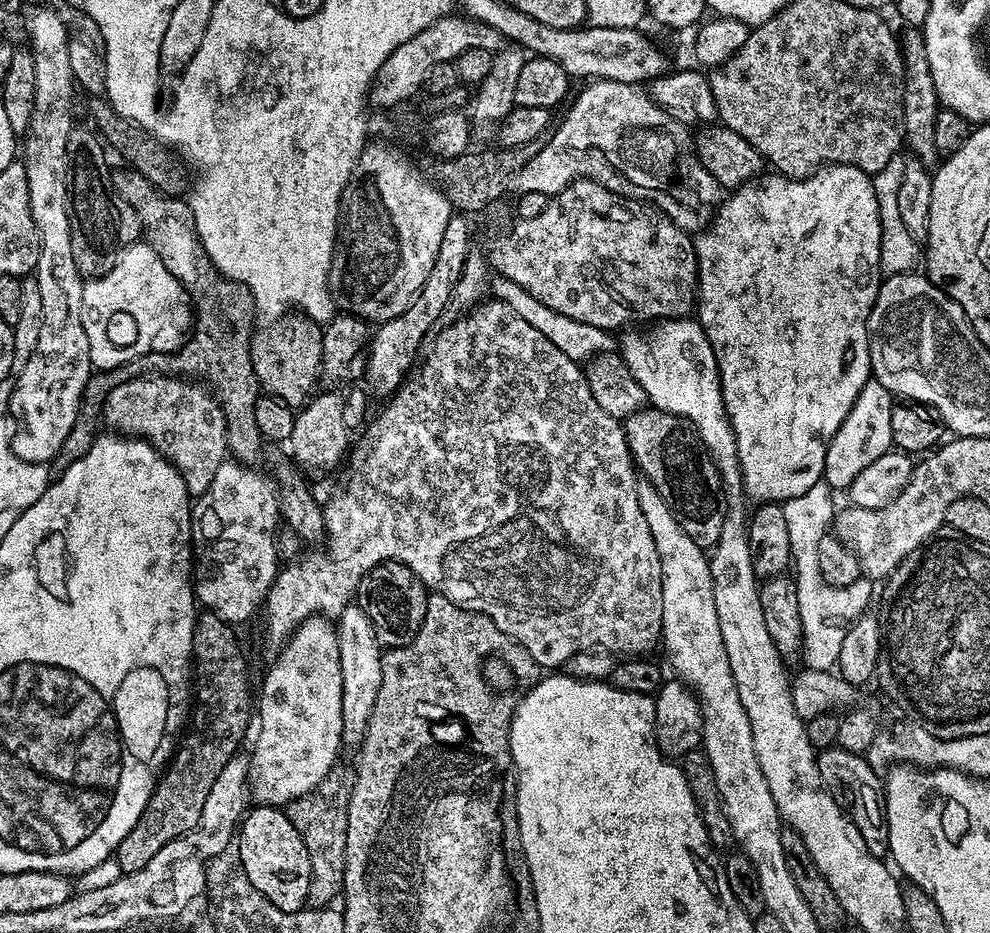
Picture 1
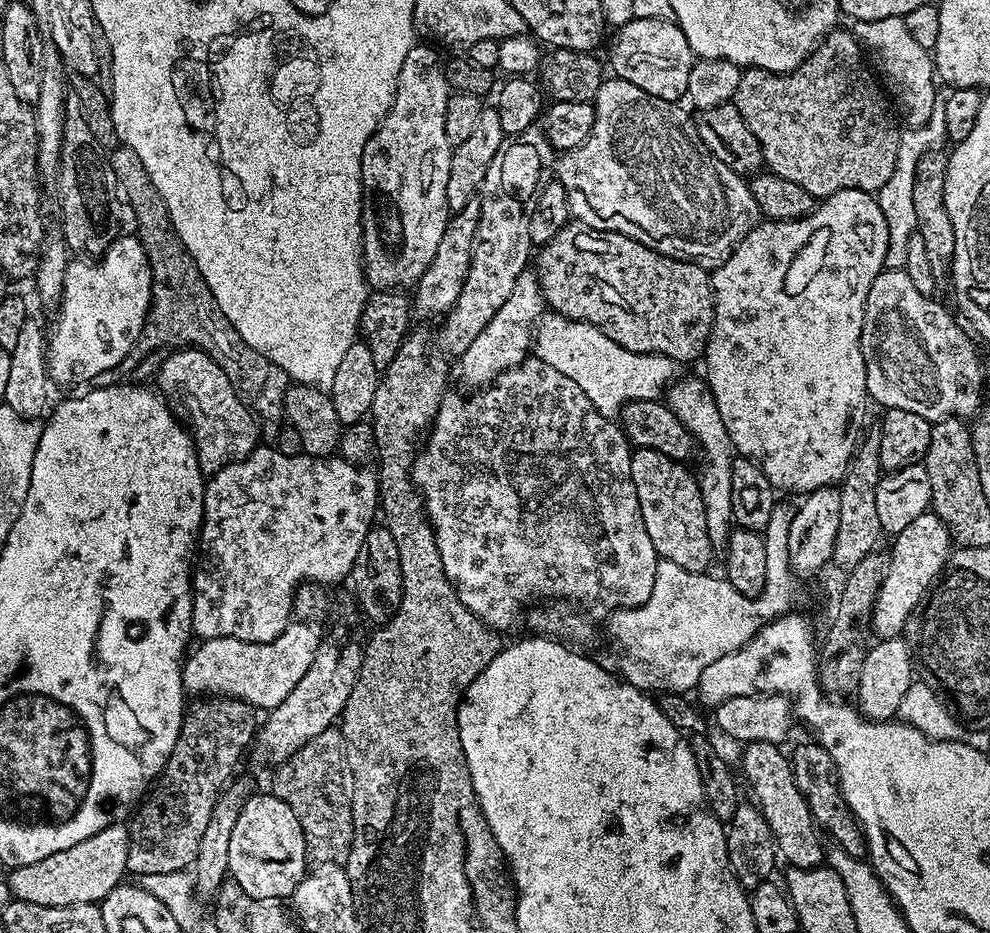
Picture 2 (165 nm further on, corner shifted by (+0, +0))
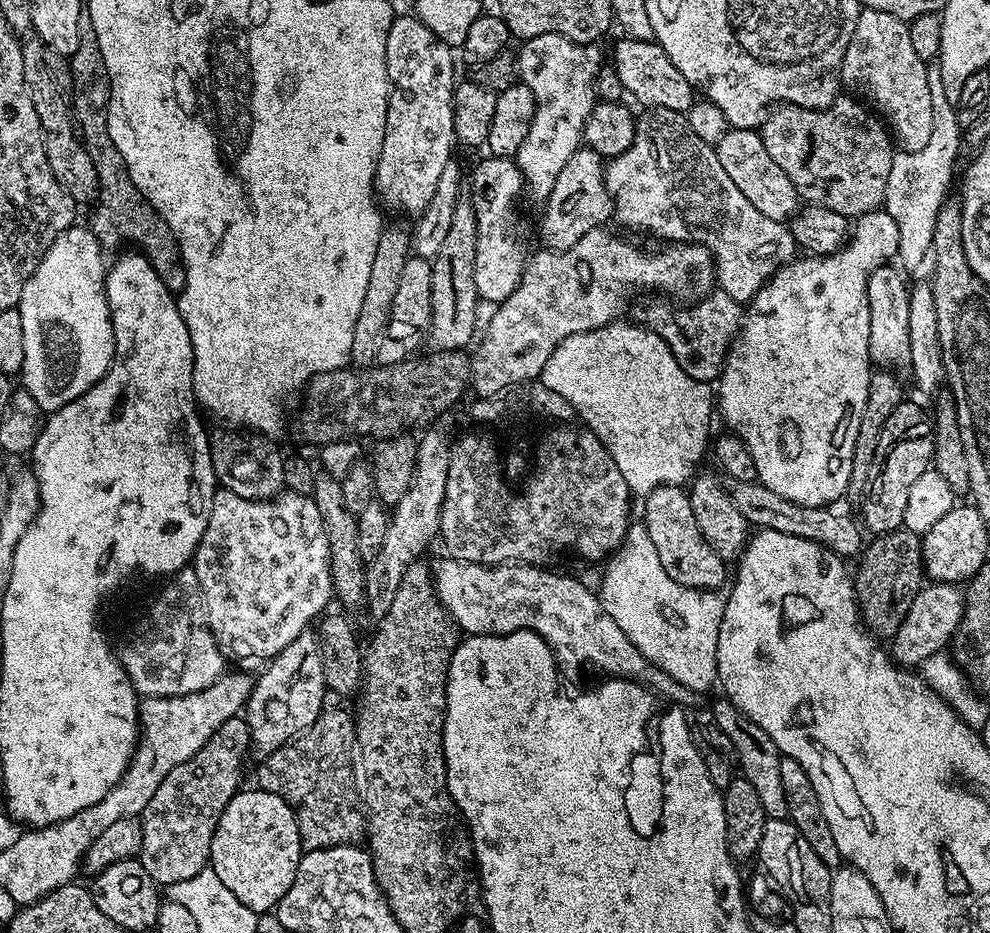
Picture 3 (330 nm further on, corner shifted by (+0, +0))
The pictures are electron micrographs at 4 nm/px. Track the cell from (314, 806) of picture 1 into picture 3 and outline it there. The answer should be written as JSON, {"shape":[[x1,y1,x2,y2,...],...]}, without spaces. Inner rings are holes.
{"shape":[[332,706,325,707,324,711,321,712,320,717,311,724,305,732,300,733,299,736,293,736,291,740,287,740,278,750,267,753,263,757,264,760,260,764,260,769,256,772,256,780,258,783,259,791,269,792,275,796,283,796,287,799,288,803,292,805,296,813,296,821,300,827,300,843,309,852,318,850,319,848,333,848,334,846,342,846,343,844,354,844,359,845,366,836,366,808,362,803,362,788,356,785,356,776,358,780,358,772,355,768,358,768,358,756,354,751,353,745,350,743,355,741,356,738,356,722,351,711,343,712,340,708,332,708]]}

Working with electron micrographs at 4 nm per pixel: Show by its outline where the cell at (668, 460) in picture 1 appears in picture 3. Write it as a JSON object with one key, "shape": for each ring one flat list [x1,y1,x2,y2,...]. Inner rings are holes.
{"shape":[[663,484,643,497,642,504,644,504,642,523,648,532,650,542,654,542,654,550,658,550,662,570,666,570,666,574,670,574,670,578,674,578,674,582,678,582,682,586,705,590,723,589,726,562,718,554,714,554,714,550,706,542,706,538,702,538,702,534,698,530,698,522,694,522,694,510,690,510,690,498,687,491,679,484]]}

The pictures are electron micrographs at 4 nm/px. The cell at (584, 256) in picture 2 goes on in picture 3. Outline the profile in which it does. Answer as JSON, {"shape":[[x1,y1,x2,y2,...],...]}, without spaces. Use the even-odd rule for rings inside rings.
{"shape":[[719,290,703,300,695,301,691,306,673,306,664,298,653,300,656,301,641,310,639,323,651,332,658,333,668,343,674,358,678,358,678,366,682,366,690,378,703,384,719,381,724,359,728,357,728,347,736,339,742,323,741,301]]}

